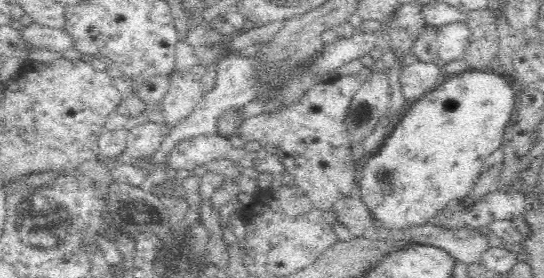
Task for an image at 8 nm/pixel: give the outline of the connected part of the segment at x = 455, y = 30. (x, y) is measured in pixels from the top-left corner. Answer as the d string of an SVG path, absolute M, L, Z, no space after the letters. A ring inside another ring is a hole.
M463 19L436 28L439 57L444 63L463 59L469 46L471 31Z

